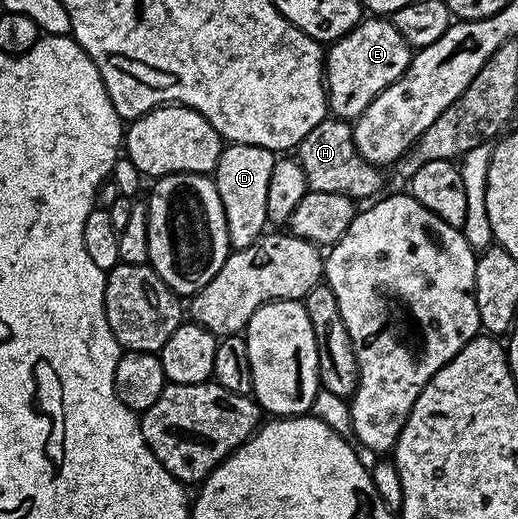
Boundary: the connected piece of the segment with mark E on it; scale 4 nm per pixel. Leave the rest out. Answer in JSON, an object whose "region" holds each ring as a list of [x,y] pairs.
{"region":[[[389,19],[371,20],[375,21],[360,21],[339,40],[330,42],[325,53],[327,108],[340,119],[361,116],[375,96],[385,91],[385,87],[392,85],[407,70],[413,56],[412,46]]]}

